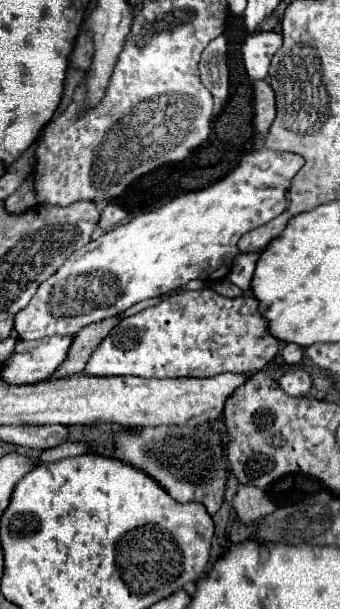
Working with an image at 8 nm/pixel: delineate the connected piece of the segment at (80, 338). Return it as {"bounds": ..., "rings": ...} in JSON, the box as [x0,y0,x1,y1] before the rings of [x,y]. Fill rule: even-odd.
{"bounds":[50,317,118,379],"rings":[[[112,317],[106,321],[98,321],[94,325],[88,325],[86,329],[82,329],[82,333],[74,335],[66,361],[50,375],[50,379],[62,379],[62,377],[72,377],[74,373],[82,373],[92,351],[100,345],[100,341],[110,333],[110,329],[116,323],[118,323],[118,319]]]}

